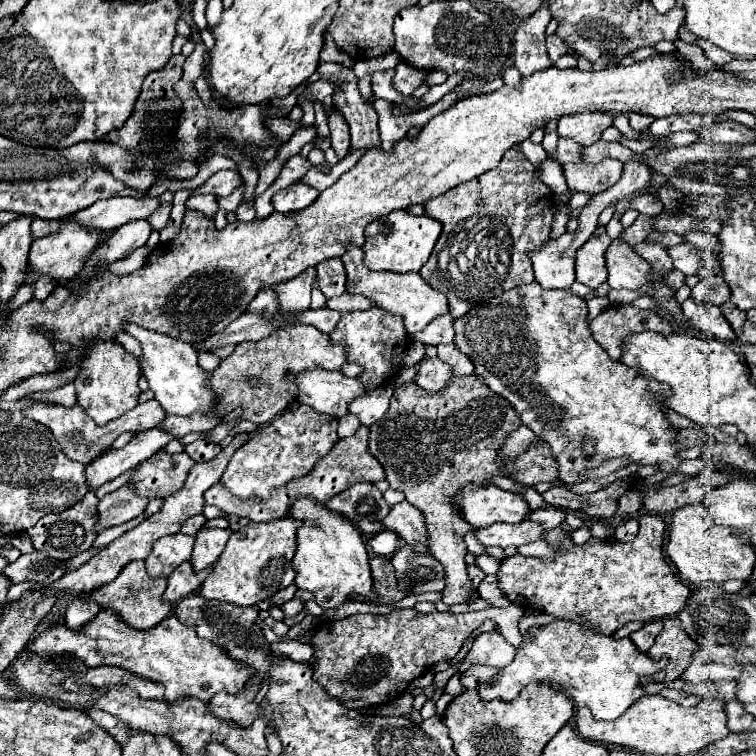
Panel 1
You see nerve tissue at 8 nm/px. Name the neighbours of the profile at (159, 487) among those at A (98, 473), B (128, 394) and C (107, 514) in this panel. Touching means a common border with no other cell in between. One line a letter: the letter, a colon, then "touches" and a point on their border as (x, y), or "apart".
A: touches (148, 458)
B: apart
C: touches (137, 493)

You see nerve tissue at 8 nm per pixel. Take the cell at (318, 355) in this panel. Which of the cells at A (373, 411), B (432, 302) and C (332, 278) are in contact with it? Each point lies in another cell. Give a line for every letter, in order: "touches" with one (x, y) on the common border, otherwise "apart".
A: apart
B: apart
C: apart

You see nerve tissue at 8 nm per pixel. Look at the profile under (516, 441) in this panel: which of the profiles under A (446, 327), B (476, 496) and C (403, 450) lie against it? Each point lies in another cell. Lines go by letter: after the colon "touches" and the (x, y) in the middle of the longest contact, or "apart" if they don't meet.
A: apart
B: apart
C: touches (517, 455)

